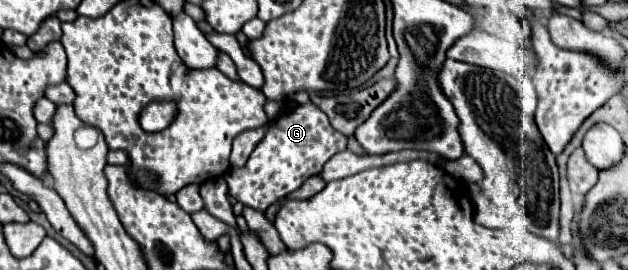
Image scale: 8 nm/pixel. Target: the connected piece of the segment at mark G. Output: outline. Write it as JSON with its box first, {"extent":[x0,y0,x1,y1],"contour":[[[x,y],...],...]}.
{"extent":[225,104,347,212],"contour":[[[301,104],[293,112],[281,114],[273,126],[265,132],[261,142],[251,152],[247,164],[243,168],[231,168],[225,174],[225,180],[229,184],[229,194],[241,200],[241,204],[247,204],[259,212],[263,212],[269,204],[289,196],[301,184],[315,174],[321,174],[325,162],[347,148],[347,138],[327,128],[327,114],[319,110],[315,104]]]}

